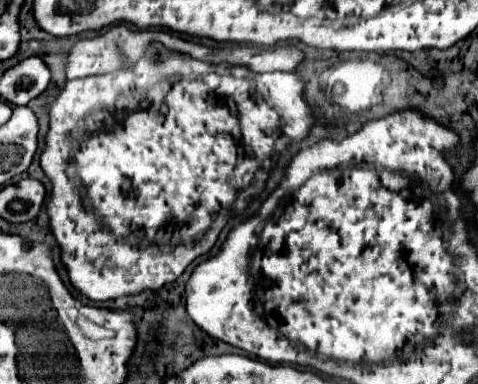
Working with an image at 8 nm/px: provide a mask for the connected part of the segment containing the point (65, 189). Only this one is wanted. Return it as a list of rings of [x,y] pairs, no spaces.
[[[151,45],[147,57],[139,61],[139,65],[113,75],[67,81],[63,93],[51,107],[51,131],[47,133],[47,147],[40,154],[40,166],[53,181],[53,193],[47,205],[49,227],[61,247],[61,259],[69,271],[73,287],[93,302],[135,295],[143,289],[157,291],[167,281],[175,281],[193,259],[211,251],[232,215],[225,209],[233,205],[241,189],[251,185],[261,161],[273,155],[273,141],[279,135],[279,117],[283,133],[277,143],[283,141],[283,149],[291,141],[307,137],[315,123],[311,107],[303,101],[303,81],[293,73],[257,75],[257,89],[261,95],[251,79],[221,77],[215,73],[199,79],[179,77],[155,83],[151,77],[155,77],[153,55],[157,51],[159,45]]]

